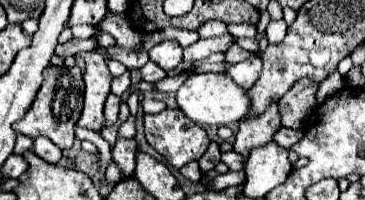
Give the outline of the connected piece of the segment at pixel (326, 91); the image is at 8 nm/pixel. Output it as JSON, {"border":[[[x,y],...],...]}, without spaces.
{"border":[[[338,71],[333,72],[320,83],[316,95],[316,105],[321,106],[321,104],[325,103],[333,94],[341,91],[344,87],[343,76]]]}

